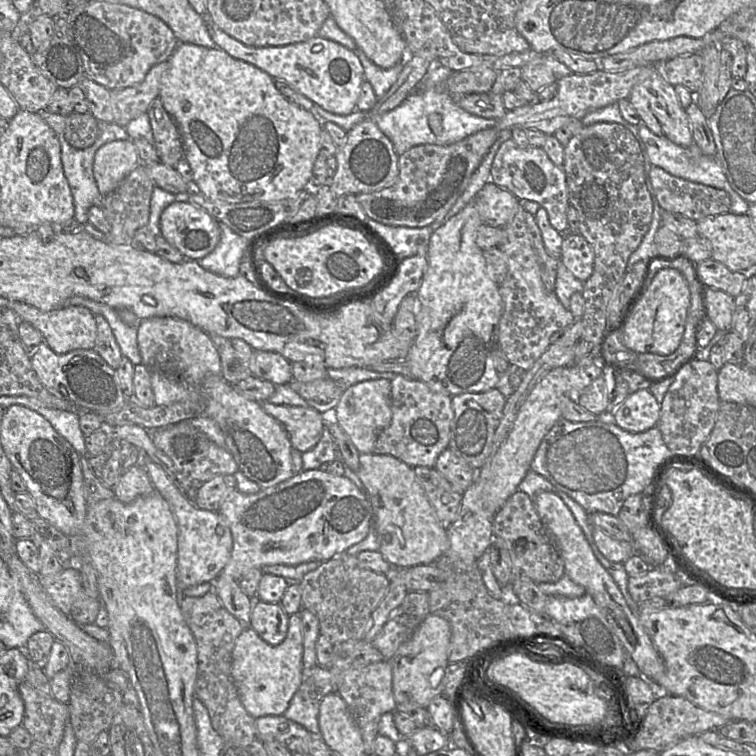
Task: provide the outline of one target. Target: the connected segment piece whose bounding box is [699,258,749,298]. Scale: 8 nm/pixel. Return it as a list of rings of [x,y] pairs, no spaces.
[[[713,258],[699,263],[700,277],[709,288],[721,290],[734,298],[741,293],[749,273],[731,271]]]

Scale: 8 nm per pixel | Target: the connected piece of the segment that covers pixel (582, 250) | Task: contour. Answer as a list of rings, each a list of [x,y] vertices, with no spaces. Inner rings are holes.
[[[580,234],[564,235],[560,262],[578,279],[585,282],[594,267],[594,250]]]

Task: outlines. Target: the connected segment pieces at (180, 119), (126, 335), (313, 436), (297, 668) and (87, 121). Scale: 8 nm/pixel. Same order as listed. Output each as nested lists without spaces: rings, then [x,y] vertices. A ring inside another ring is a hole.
[[[180,43],[168,59],[167,68],[161,76],[158,99],[179,128],[183,142],[184,159],[189,163],[193,172],[195,189],[210,200],[221,200],[229,203],[276,202],[290,198],[309,187],[313,165],[320,151],[322,121],[317,114],[289,101],[281,94],[276,88],[275,79],[265,71],[250,63],[233,58],[219,47],[207,48],[190,43]]]
[[[81,296],[69,298],[64,303],[64,307],[69,306],[83,306],[88,308],[95,316],[103,316],[115,336],[123,357],[129,359],[134,366],[142,363],[137,344],[137,329],[126,324],[116,309]]]
[[[267,401],[262,402],[261,406],[283,425],[295,450],[309,451],[322,438],[326,423],[316,409],[310,406],[276,405]]]
[[[299,612],[289,615],[287,635],[278,645],[267,643],[249,626],[236,640],[231,676],[241,703],[254,718],[284,714],[299,689],[303,668],[303,632]]]
[[[73,112],[67,116],[64,135],[65,139],[74,148],[85,149],[92,146],[99,134],[99,120],[90,112]]]

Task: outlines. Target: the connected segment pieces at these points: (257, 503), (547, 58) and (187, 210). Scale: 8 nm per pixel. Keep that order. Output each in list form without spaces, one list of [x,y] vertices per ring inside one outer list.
[[[311,469],[295,473],[291,478],[274,485],[269,488],[261,489],[255,494],[243,494],[239,491],[234,491],[221,504],[218,513],[220,513],[226,520],[232,534],[233,546],[231,557],[224,569],[218,577],[228,577],[237,582],[239,578],[251,568],[258,568],[262,570],[263,567],[279,563],[303,563],[310,561],[327,561],[334,558],[336,555],[345,553],[348,548],[361,542],[366,538],[368,532],[373,524],[373,507],[371,501],[365,494],[359,490],[354,482],[346,476],[337,476],[330,472],[319,469]]]
[[[544,54],[521,67],[521,80],[535,93],[571,74],[571,70],[552,54]]]
[[[175,201],[160,215],[160,233],[178,249],[184,260],[199,260],[211,253],[220,240],[220,224],[205,209],[190,202]]]

